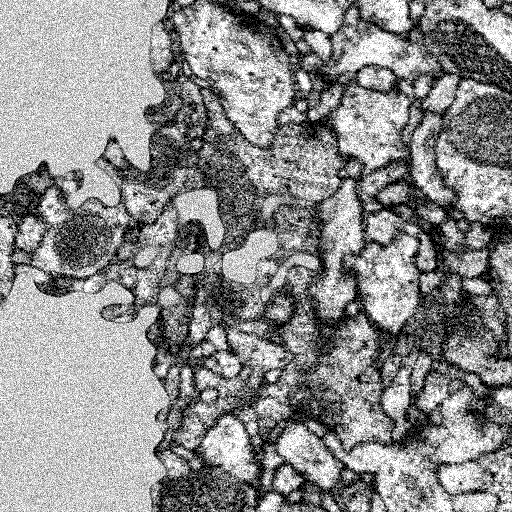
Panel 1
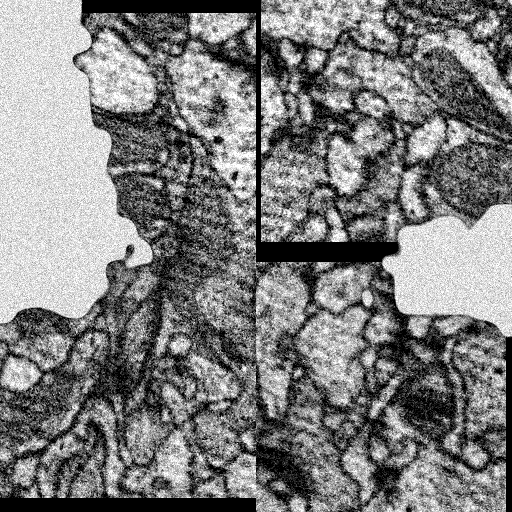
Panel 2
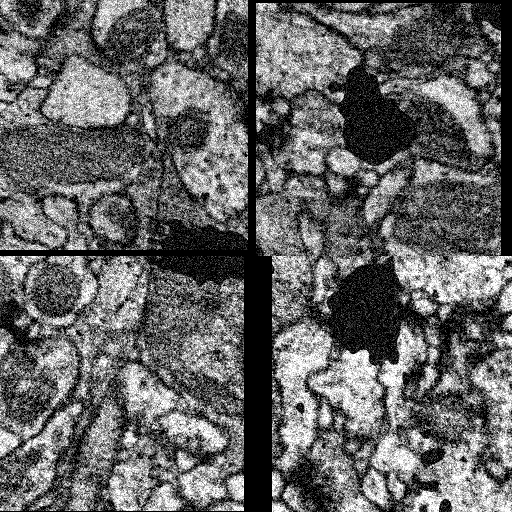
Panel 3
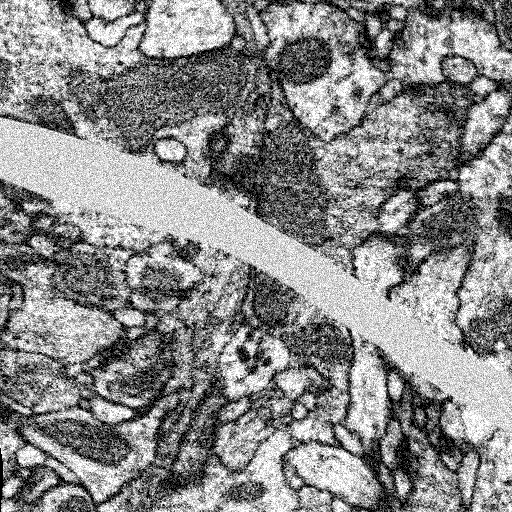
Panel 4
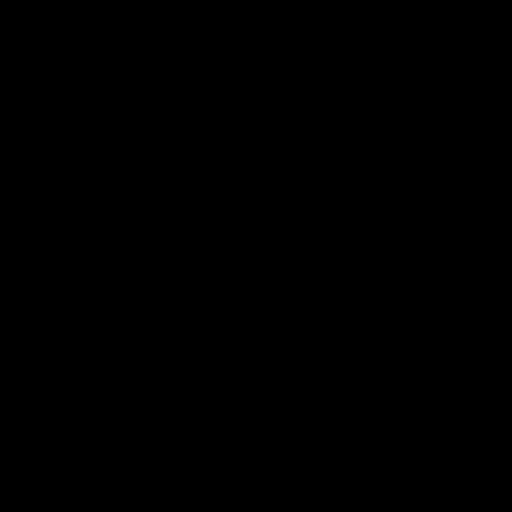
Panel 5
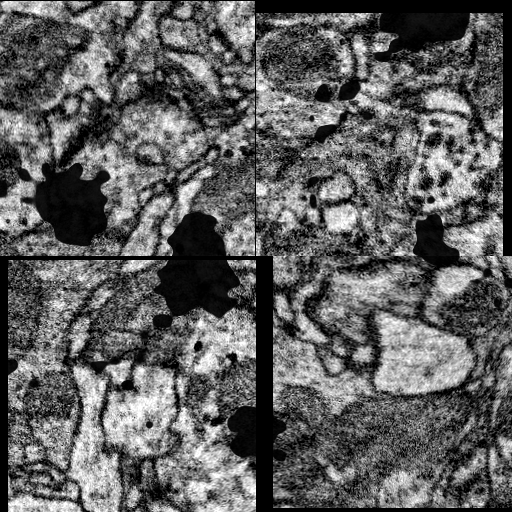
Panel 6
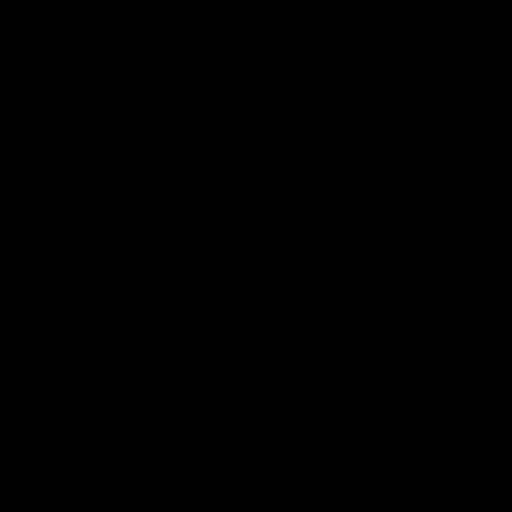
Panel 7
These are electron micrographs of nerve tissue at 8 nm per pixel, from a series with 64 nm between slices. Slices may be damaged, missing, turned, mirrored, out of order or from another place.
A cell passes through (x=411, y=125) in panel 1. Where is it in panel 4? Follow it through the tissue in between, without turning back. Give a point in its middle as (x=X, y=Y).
(x=310, y=201)

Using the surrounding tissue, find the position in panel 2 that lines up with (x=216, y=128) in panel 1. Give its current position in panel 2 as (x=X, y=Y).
(x=203, y=182)

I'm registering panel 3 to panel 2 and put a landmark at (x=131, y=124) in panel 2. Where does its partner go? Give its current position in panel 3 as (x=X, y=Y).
(x=108, y=140)

